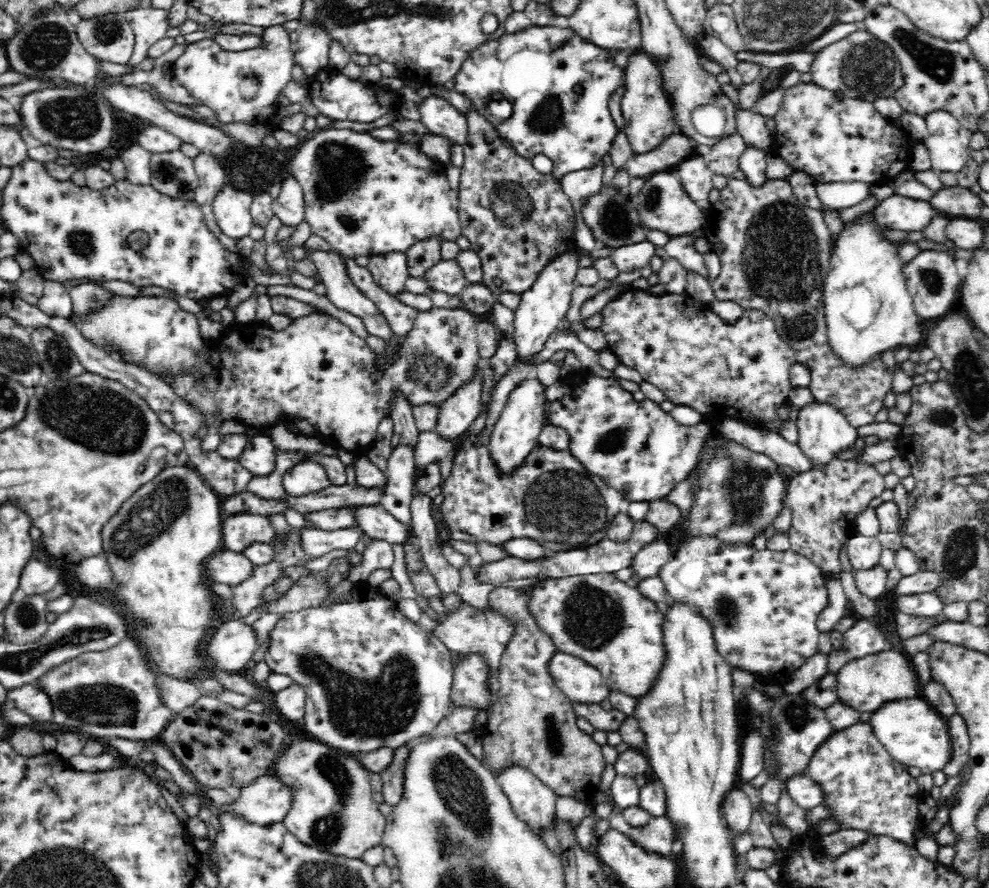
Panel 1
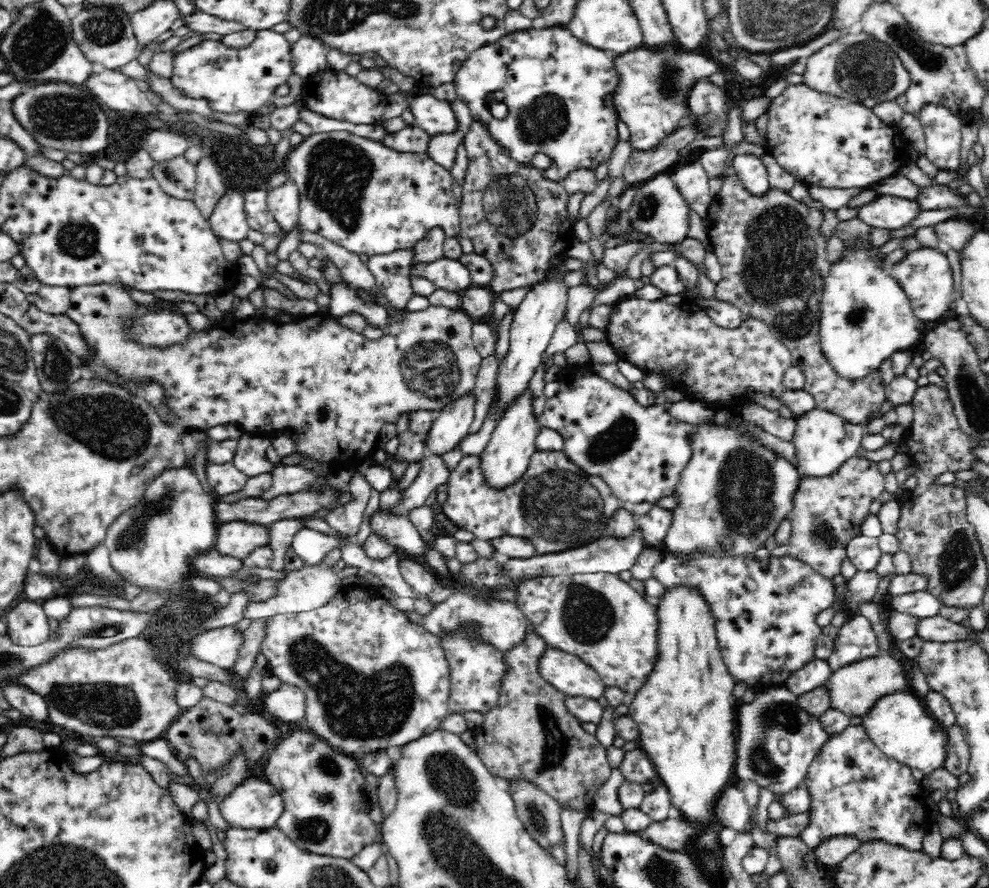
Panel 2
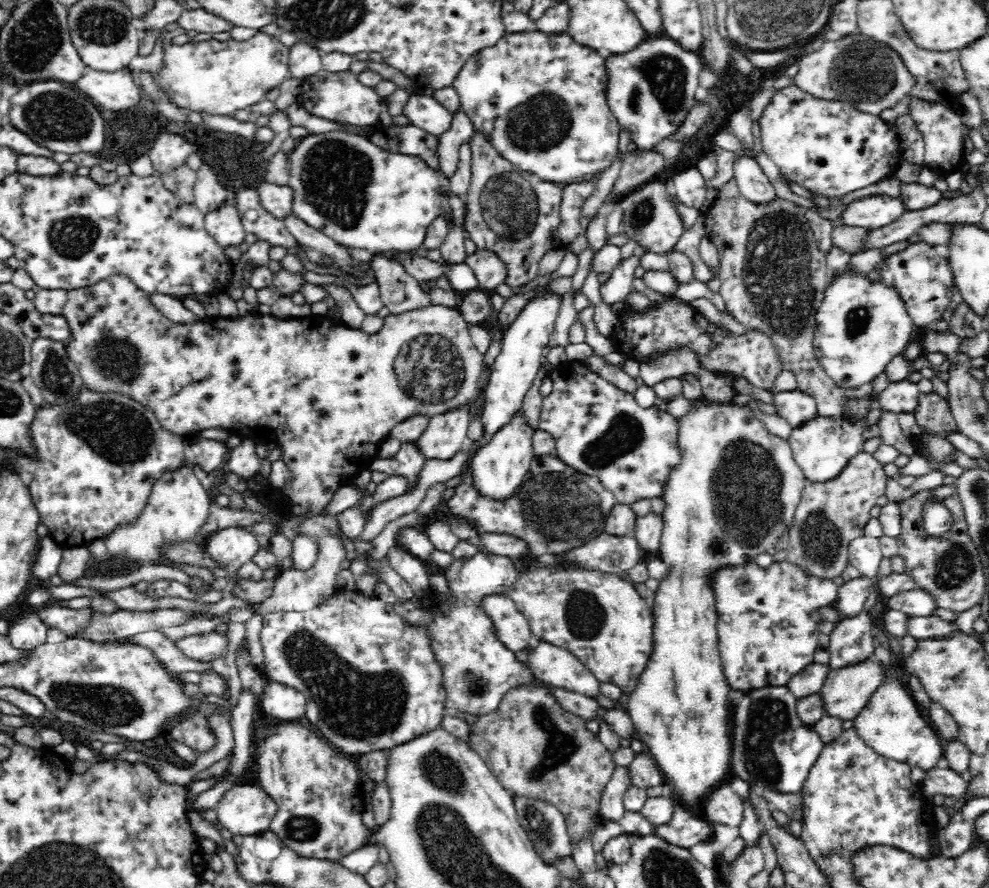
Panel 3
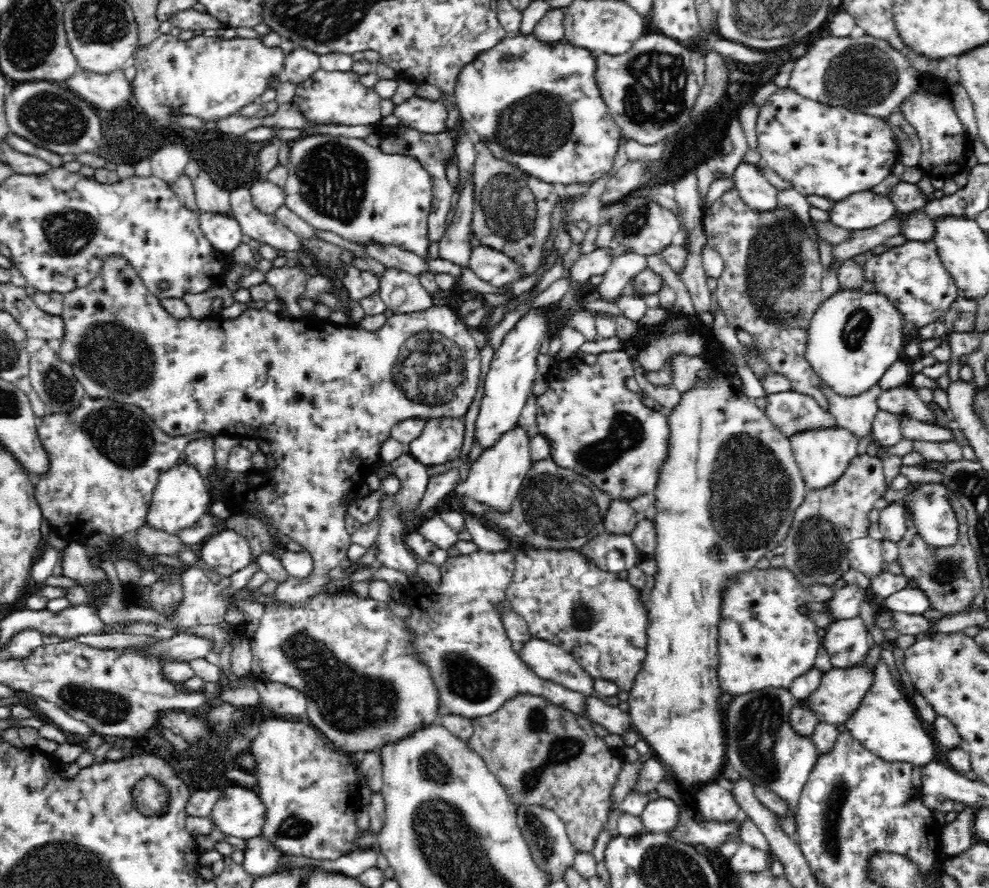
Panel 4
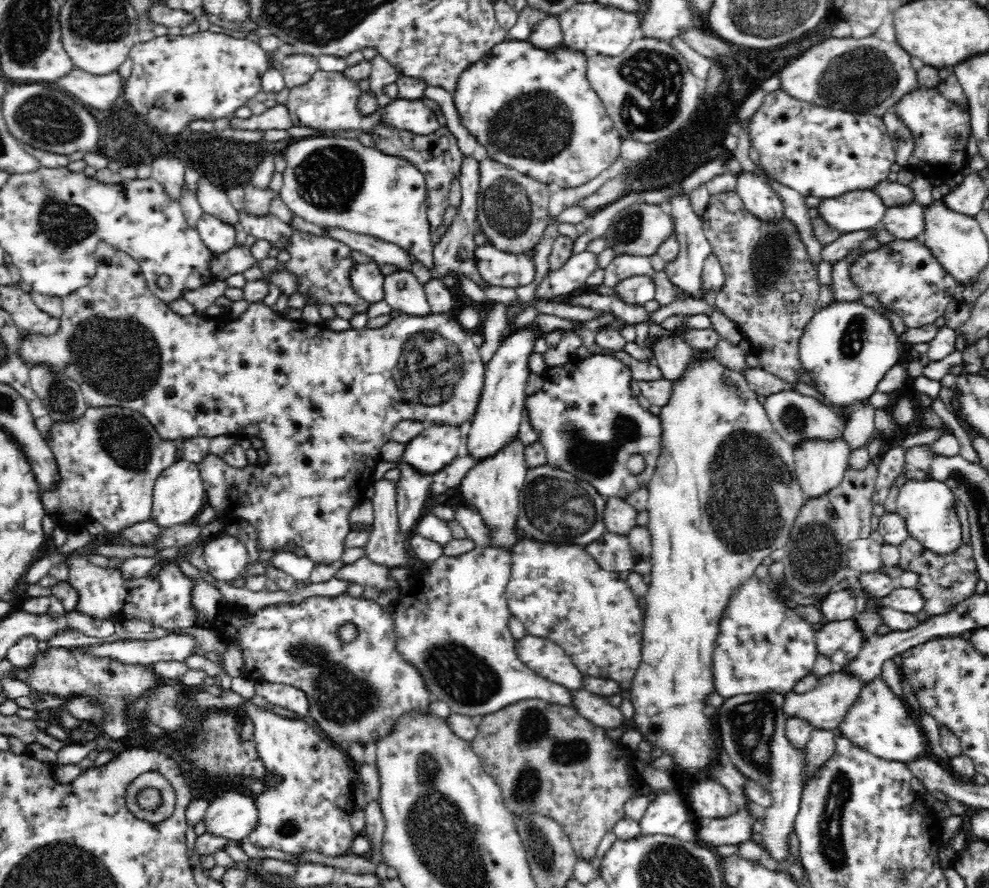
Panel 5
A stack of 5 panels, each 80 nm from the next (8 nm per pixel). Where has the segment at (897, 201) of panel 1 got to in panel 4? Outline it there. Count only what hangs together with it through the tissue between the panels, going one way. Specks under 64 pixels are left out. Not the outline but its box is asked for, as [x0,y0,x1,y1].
[828,191,895,231]

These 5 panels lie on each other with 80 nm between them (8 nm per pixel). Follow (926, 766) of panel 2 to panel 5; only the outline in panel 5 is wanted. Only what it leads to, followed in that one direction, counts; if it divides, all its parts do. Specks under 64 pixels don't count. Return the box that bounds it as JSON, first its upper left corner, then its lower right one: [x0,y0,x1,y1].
[837,676,930,762]

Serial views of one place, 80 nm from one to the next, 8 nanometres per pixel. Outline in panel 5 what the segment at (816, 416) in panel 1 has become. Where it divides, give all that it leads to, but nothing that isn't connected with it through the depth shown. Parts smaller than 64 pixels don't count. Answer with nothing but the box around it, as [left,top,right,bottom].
[793,438,851,501]

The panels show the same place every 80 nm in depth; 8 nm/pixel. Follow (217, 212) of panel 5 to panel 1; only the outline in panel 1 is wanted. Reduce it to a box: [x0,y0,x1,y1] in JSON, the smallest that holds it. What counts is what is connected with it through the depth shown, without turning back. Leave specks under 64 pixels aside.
[193,153,238,254]

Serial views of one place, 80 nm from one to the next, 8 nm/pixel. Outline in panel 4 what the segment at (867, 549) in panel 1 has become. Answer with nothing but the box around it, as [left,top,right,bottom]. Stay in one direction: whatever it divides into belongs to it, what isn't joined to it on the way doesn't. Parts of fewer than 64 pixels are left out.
[847,536,884,578]

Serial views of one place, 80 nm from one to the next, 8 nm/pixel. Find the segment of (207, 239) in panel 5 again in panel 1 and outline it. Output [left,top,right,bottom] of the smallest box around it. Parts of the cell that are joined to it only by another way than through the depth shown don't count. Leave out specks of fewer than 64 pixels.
[212,185,253,240]

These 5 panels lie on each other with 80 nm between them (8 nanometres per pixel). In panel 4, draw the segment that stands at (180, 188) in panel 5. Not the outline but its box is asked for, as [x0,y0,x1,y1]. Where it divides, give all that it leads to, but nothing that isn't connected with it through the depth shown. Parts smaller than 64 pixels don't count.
[151,144,189,185]

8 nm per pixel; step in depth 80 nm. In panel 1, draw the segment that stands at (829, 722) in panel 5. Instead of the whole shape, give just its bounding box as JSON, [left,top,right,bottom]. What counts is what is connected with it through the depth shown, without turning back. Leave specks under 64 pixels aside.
[834,651,921,712]

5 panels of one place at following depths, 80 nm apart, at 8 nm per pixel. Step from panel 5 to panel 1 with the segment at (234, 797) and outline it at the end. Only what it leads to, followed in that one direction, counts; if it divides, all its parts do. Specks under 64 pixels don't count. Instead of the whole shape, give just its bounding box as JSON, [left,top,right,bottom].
[219,776,291,826]

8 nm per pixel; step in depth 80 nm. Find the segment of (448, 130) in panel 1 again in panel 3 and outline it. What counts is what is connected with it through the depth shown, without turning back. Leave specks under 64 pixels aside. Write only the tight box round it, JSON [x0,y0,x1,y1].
[401,93,455,137]

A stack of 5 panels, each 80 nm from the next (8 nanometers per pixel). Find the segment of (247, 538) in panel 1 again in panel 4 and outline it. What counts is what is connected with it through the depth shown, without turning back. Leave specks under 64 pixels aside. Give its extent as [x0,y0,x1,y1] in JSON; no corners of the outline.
[202,529,253,579]

